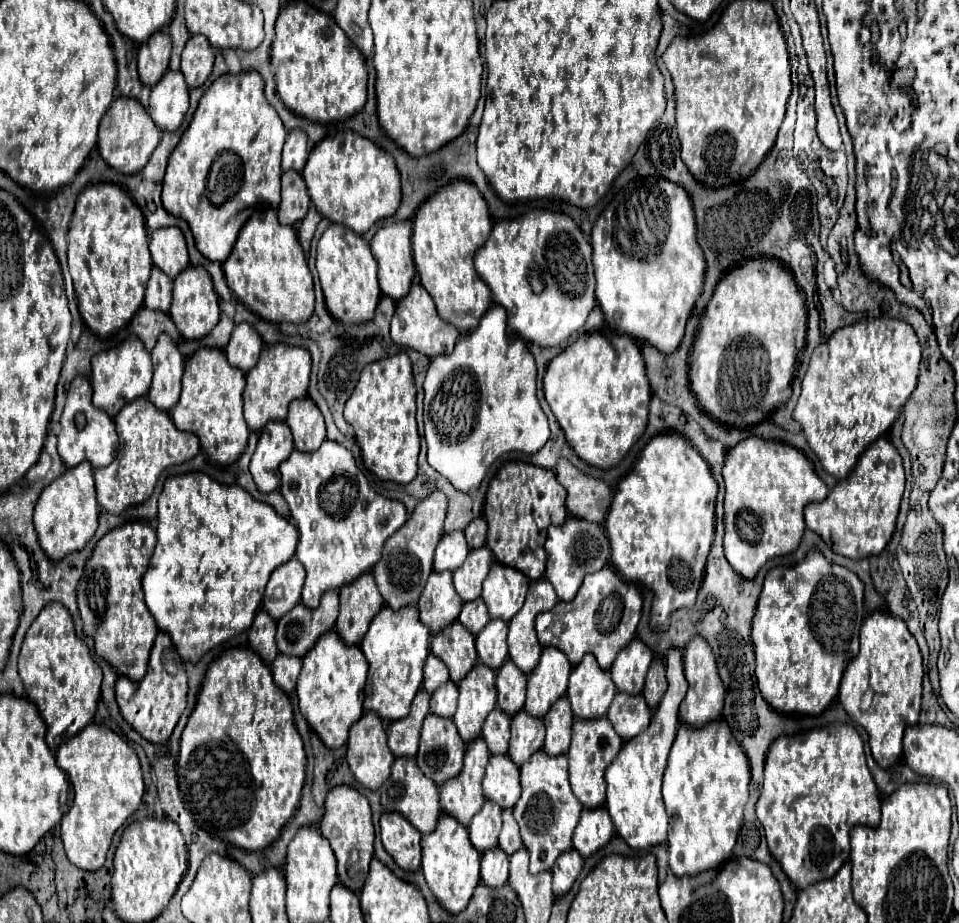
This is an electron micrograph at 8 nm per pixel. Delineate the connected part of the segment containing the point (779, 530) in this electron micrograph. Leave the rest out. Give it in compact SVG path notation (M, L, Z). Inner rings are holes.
M747 438L737 446L727 450L725 466L723 466L723 480L725 480L725 556L729 564L743 576L753 578L757 570L771 558L783 556L793 552L803 536L803 508L807 502L819 502L827 496L827 486L815 474L809 460L791 444L779 440L765 440L765 438Z

